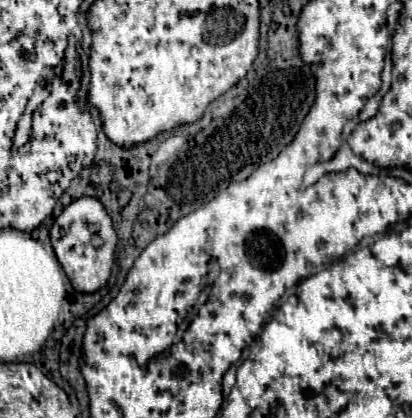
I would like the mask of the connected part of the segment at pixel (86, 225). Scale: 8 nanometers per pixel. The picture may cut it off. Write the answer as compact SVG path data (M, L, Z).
M83 196L79 200L71 202L61 212L61 216L55 220L55 224L51 228L51 244L53 244L53 250L55 250L61 266L65 268L65 272L71 280L71 286L77 292L91 294L107 284L111 266L113 266L117 234L113 230L107 210L103 208L103 204L97 198Z

